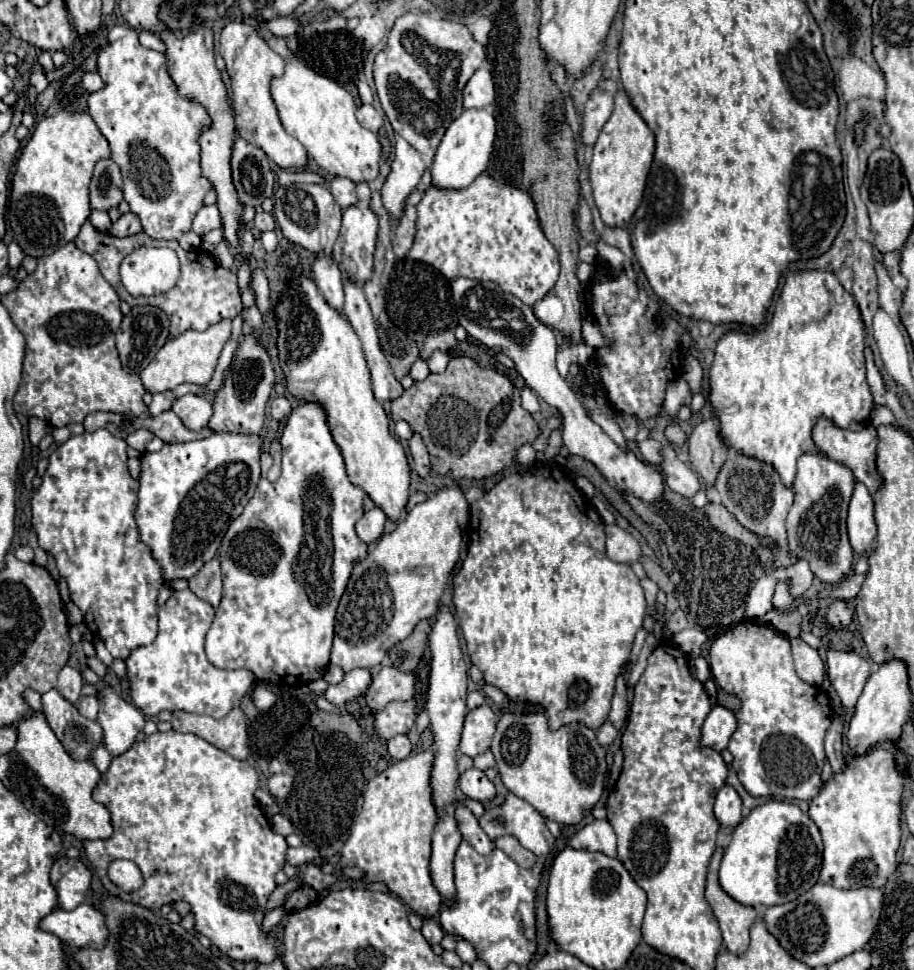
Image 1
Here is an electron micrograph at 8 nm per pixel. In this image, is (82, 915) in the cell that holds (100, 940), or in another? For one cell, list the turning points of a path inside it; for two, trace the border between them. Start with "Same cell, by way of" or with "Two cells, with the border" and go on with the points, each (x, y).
Same cell, by way of (91, 927)

